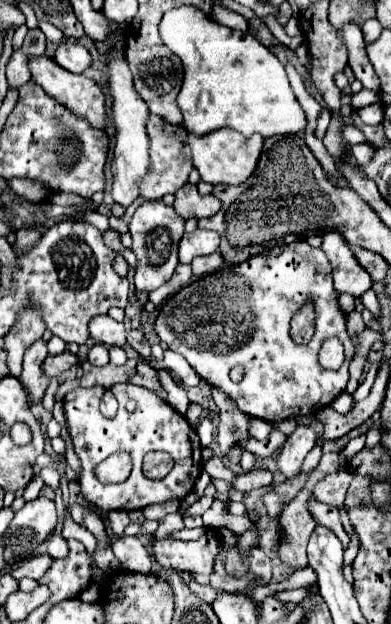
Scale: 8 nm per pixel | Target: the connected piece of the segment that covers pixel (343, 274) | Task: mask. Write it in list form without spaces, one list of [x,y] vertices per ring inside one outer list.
[[[328,232],[322,242],[322,250],[332,264],[334,288],[338,292],[346,292],[354,298],[360,298],[366,290],[372,288],[370,274],[358,264],[348,244],[338,236],[338,232]]]

